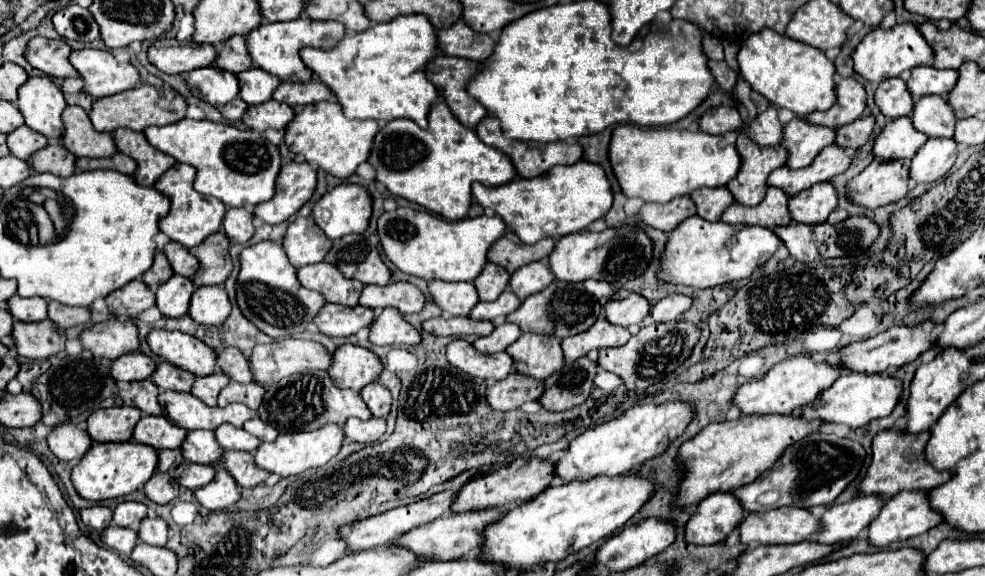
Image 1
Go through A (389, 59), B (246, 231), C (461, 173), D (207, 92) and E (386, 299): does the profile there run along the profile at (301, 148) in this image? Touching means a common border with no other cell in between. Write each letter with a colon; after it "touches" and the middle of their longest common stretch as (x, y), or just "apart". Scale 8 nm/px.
A: touches (355, 118)
B: apart
C: touches (372, 142)
D: apart
E: apart

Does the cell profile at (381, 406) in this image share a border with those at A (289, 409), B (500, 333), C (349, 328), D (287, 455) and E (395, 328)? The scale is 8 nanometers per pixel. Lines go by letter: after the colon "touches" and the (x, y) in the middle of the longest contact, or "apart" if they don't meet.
A: touches (365, 404)
B: apart
C: apart
D: apart
E: apart

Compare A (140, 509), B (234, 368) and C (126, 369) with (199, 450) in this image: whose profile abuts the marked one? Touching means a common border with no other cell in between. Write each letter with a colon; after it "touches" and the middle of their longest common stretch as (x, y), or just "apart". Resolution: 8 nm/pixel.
A: apart
B: apart
C: apart

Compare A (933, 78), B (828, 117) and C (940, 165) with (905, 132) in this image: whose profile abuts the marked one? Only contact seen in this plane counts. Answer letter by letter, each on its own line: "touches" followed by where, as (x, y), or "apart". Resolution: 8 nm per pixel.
A: apart
B: apart
C: touches (919, 148)

